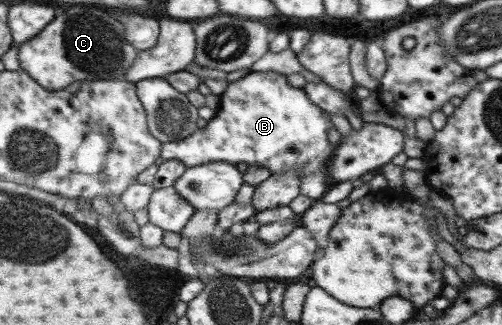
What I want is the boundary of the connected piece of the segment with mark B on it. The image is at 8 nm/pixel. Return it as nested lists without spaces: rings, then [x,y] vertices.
[[[251,72],[227,86],[220,95],[215,116],[201,132],[178,142],[163,143],[161,157],[164,161],[178,159],[188,167],[227,161],[260,165],[272,174],[294,170],[300,175],[301,195],[317,201],[328,187],[330,127],[332,123],[324,110],[314,105],[305,90],[290,87],[287,75]]]

